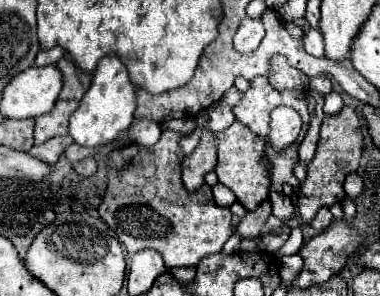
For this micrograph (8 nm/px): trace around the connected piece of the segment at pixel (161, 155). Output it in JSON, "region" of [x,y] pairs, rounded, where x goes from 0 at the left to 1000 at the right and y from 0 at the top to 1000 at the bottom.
{"region":[[[432,443],[421,476],[400,497],[374,497],[374,490],[347,483],[326,503],[295,510],[289,544],[284,544],[284,639],[258,699],[263,733],[311,794],[311,814],[326,821],[326,834],[342,861],[353,861],[358,848],[374,848],[374,841],[405,841],[405,848],[426,855],[442,909],[516,902],[526,875],[579,855],[589,821],[600,814],[600,801],[616,787],[611,753],[605,753],[611,720],[605,720],[605,706],[584,706],[584,699],[563,693],[553,625],[537,618],[511,652],[495,652],[489,632],[479,625],[474,551],[479,551],[484,517],[468,490],[474,463],[479,463],[479,449]]]}

